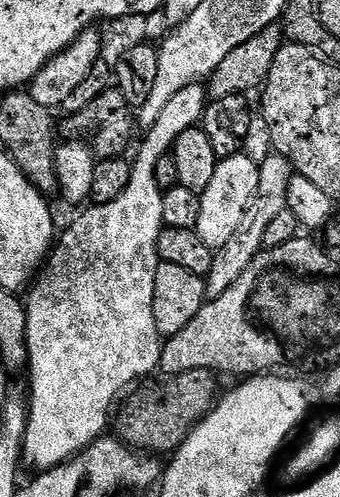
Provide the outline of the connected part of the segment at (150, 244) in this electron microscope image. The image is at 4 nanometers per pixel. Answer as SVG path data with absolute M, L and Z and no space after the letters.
M191 84L186 90L178 90L178 94L174 94L174 98L170 98L170 102L166 102L166 106L162 106L162 114L158 114L155 122L145 131L148 133L145 134L144 141L141 142L140 149L136 152L136 160L131 161L132 173L126 190L122 190L122 194L118 194L118 198L114 198L110 202L85 207L83 209L85 212L73 222L72 228L66 229L65 232L64 229L61 231L50 255L47 257L46 263L41 267L34 283L31 285L31 288L33 288L28 300L26 296L28 310L26 314L26 338L28 339L27 367L32 368L32 400L30 399L28 404L28 425L24 435L24 454L22 457L23 463L27 467L29 464L30 467L36 468L35 470L57 468L59 464L71 460L72 457L77 456L79 452L92 445L95 440L100 439L101 436L105 435L107 428L104 427L107 424L109 427L110 413L113 411L112 403L119 398L120 392L125 391L124 393L127 393L133 385L140 382L135 382L135 380L150 375L152 371L155 373L160 367L162 337L158 334L158 326L154 326L154 306L152 303L154 302L154 274L156 273L156 267L162 263L158 251L160 233L164 231L165 226L162 218L162 198L164 194L158 186L158 182L154 182L154 165L157 164L158 158L171 153L178 134L197 127L203 121L205 107L206 92L200 84Z

